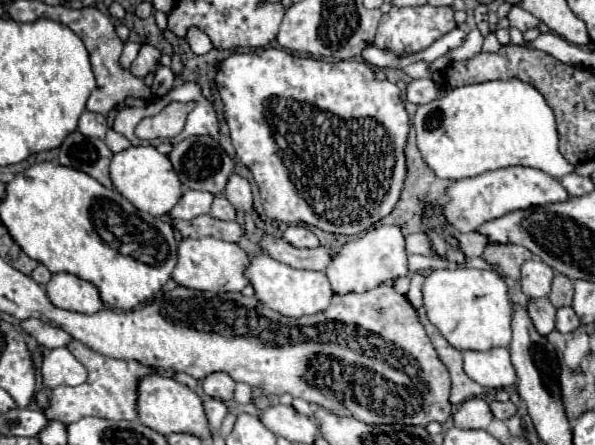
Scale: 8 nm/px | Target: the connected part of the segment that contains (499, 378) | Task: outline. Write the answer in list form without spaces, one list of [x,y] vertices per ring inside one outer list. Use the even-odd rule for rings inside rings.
[[[491,348],[485,352],[463,352],[465,358],[465,372],[469,378],[479,382],[481,386],[487,388],[507,388],[517,384],[515,368],[509,360],[509,350],[507,348]]]

